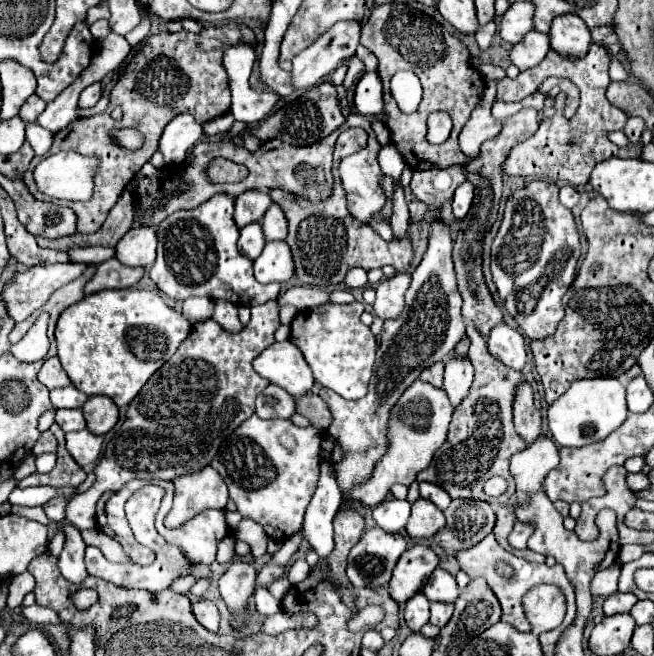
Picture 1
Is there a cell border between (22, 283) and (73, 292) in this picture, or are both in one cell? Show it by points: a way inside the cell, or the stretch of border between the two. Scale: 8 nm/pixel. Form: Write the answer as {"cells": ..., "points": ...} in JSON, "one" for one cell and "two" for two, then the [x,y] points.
{"cells":"two","points":[[40,311],[59,288],[76,280],[87,269],[87,265]]}

